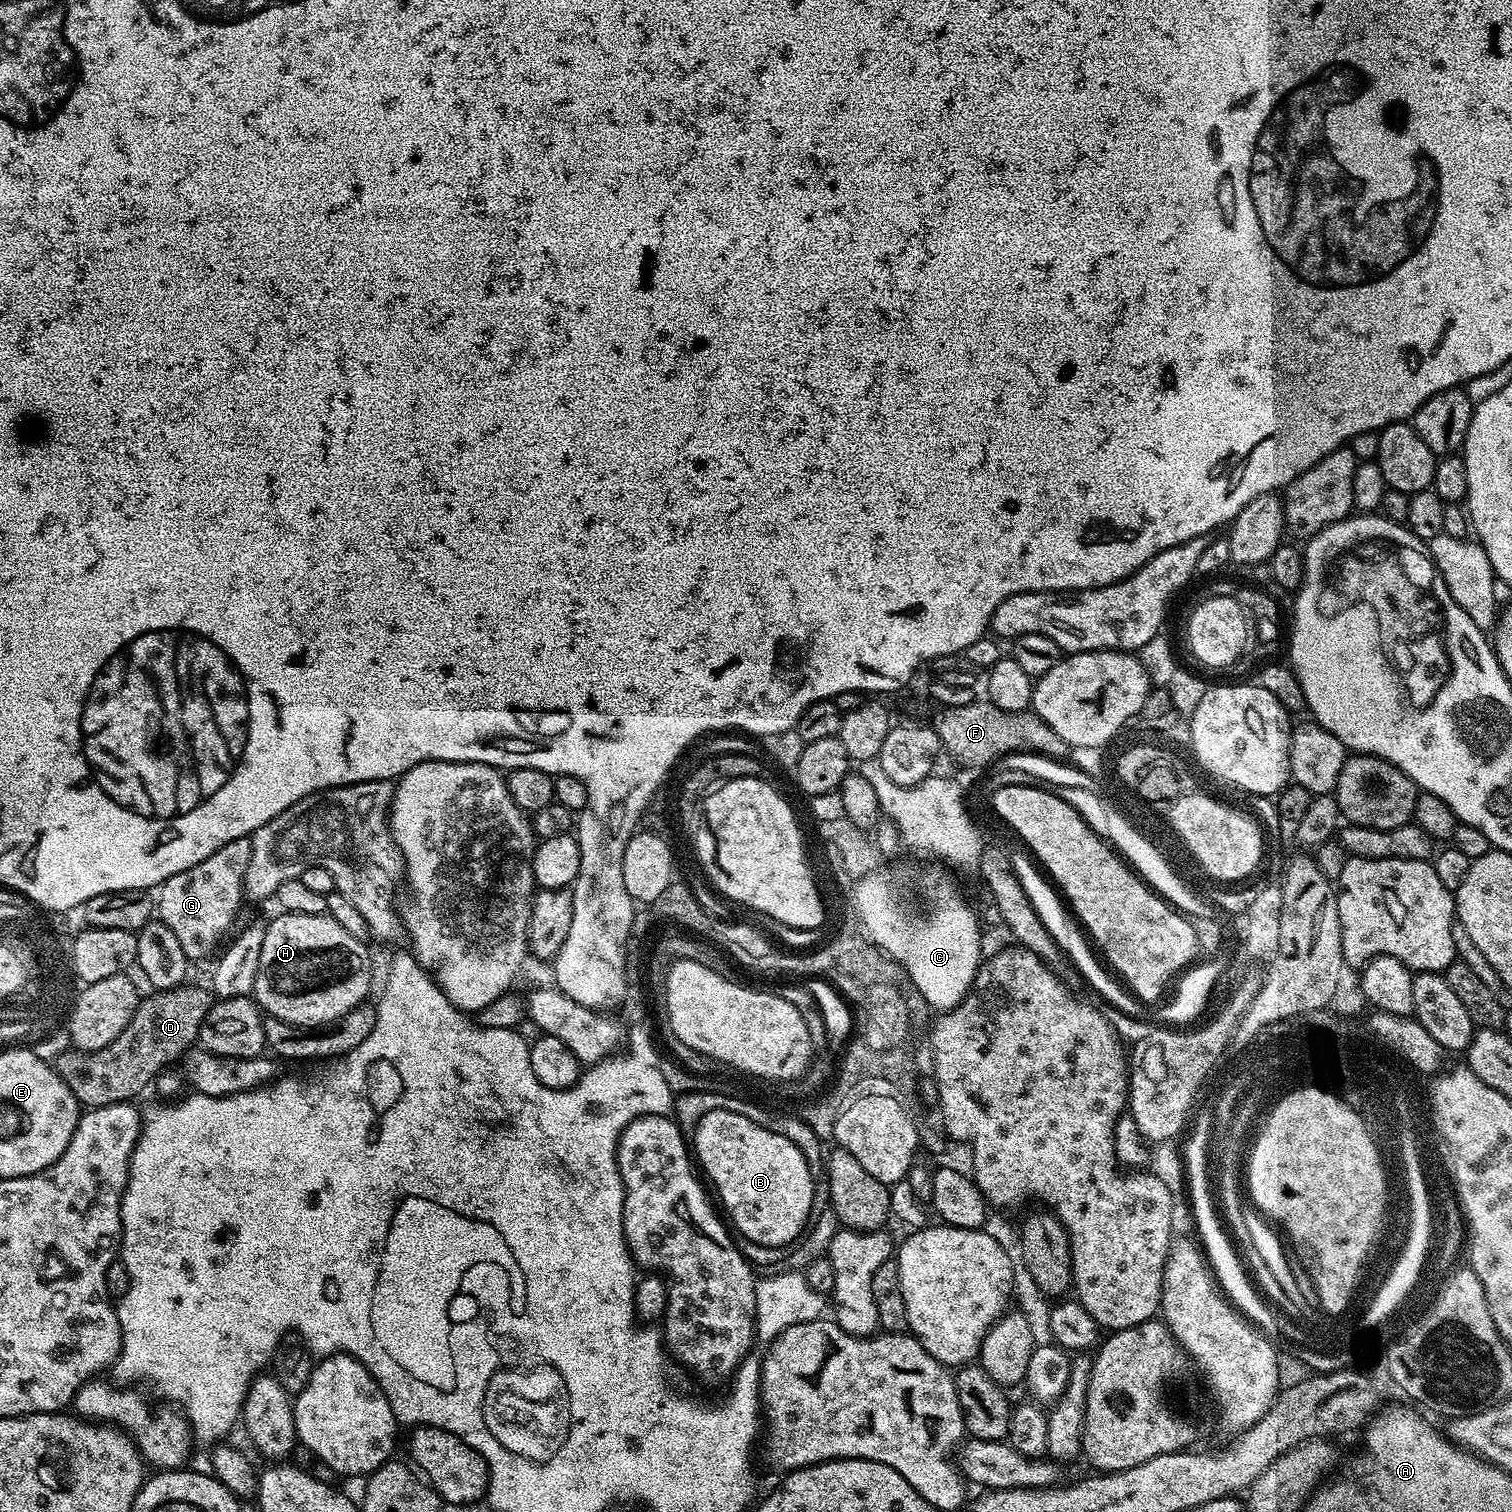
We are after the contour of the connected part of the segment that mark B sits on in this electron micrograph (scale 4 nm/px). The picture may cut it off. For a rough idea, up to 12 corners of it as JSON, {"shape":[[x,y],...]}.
{"shape":[[742,1114],[701,1118],[695,1159],[739,1235],[798,1241],[802,1150]]}

